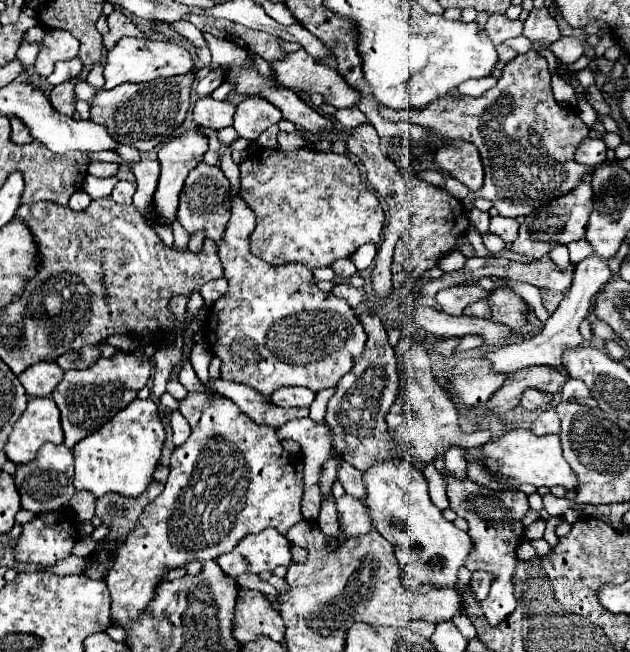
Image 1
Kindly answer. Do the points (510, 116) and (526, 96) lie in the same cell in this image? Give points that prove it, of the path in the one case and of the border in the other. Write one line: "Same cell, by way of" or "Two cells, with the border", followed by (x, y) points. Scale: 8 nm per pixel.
Same cell, by way of (523, 111)

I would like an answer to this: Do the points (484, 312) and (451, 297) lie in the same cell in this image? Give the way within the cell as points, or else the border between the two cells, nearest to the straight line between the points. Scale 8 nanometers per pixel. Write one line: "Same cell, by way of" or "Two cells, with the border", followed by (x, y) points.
Two cells, with the border (464, 313), (466, 306), (469, 306), (471, 303), (477, 302), (479, 299), (489, 297)

